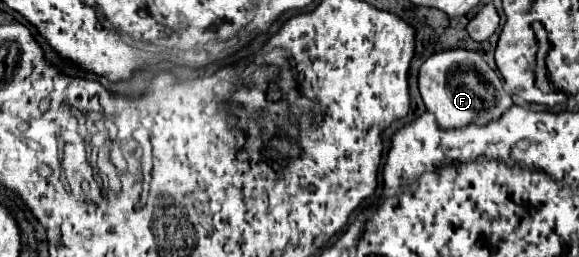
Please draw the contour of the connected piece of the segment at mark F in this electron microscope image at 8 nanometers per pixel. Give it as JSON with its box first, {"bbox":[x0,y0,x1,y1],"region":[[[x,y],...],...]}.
{"bbox":[418,48,512,130],"region":[[[456,48],[432,54],[420,66],[418,84],[426,110],[436,116],[436,124],[442,130],[458,130],[468,124],[486,126],[512,106],[512,98],[504,92],[500,76],[474,50]]]}

